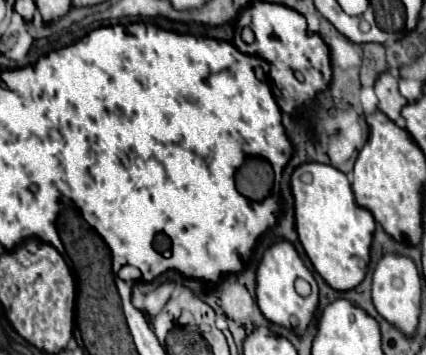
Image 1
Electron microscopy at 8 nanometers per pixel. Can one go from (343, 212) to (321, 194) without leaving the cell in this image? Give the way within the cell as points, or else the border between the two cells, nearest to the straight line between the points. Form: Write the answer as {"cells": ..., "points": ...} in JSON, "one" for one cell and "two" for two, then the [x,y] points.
{"cells":"one","points":[[324,208]]}

